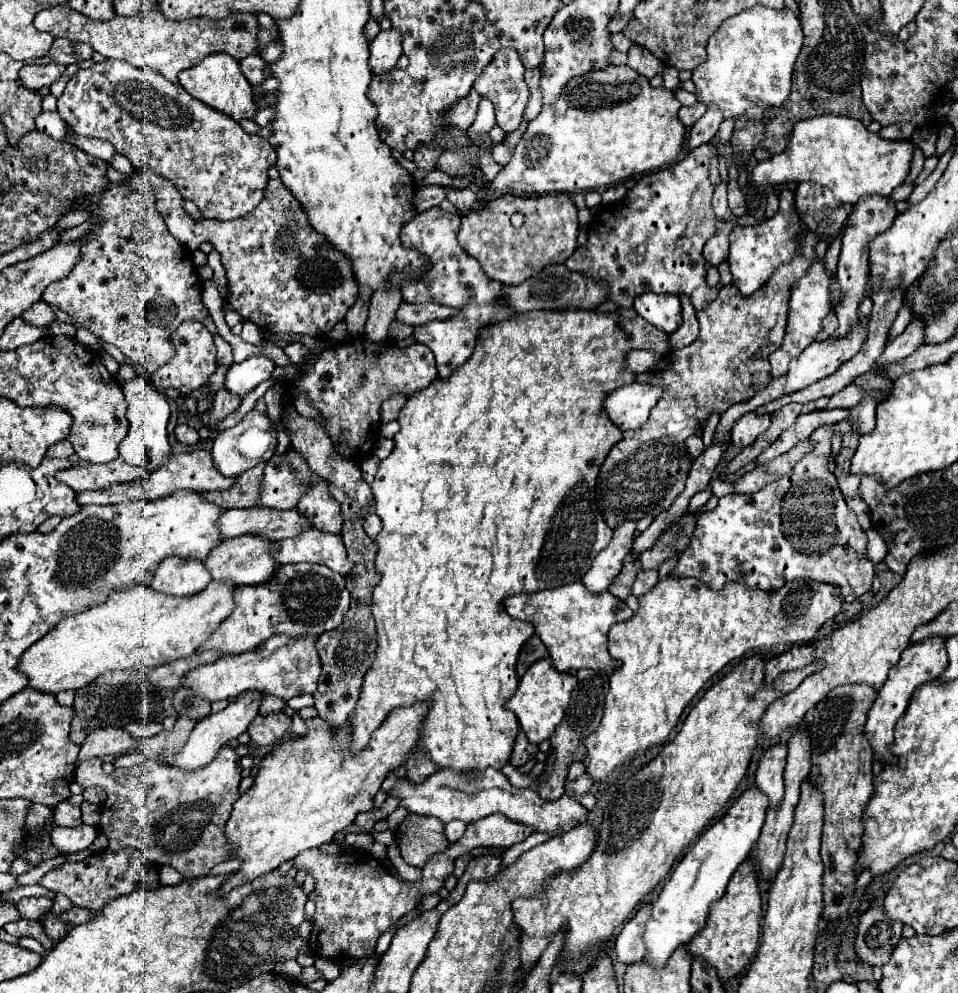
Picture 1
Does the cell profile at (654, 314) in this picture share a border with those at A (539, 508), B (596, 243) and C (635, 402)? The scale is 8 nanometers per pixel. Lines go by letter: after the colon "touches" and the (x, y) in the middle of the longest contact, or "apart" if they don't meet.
A: touches (652, 324)
B: touches (655, 292)
C: apart

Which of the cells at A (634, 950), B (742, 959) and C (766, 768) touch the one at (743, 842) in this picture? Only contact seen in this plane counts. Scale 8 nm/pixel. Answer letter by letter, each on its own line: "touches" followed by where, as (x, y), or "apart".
A: touches (645, 928)
B: touches (718, 899)
C: touches (763, 793)

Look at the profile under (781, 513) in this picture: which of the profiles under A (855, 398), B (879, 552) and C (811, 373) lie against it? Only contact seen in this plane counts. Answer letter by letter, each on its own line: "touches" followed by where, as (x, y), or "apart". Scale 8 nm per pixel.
A: touches (861, 401)
B: touches (866, 549)
C: apart

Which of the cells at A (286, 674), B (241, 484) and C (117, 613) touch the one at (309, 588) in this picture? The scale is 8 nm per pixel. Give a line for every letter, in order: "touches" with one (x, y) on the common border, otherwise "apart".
A: touches (266, 639)
B: apart
C: touches (223, 620)

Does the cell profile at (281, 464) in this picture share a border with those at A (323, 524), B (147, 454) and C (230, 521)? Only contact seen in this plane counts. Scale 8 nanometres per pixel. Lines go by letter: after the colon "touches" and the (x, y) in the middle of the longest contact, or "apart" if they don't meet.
A: touches (304, 495)
B: apart
C: touches (275, 508)

